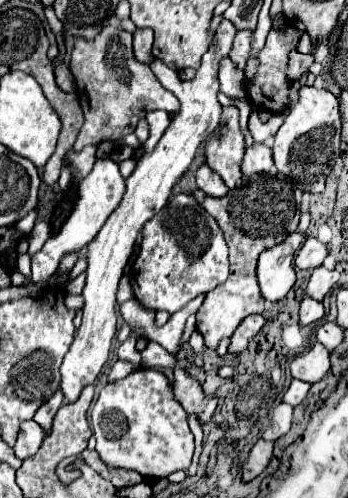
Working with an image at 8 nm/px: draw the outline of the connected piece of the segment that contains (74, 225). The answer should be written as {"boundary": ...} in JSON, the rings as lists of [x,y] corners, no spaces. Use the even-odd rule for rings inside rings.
{"boundary":[[[110,158],[96,160],[90,174],[80,182],[78,198],[72,206],[72,212],[70,212],[68,220],[62,224],[60,232],[50,236],[50,240],[46,240],[42,250],[32,256],[32,280],[34,282],[46,282],[56,272],[56,268],[58,268],[58,264],[60,264],[60,260],[66,252],[82,250],[88,242],[92,242],[94,236],[98,234],[98,230],[102,228],[102,224],[106,222],[106,218],[120,204],[122,194],[124,194],[124,178],[118,170],[118,164],[112,162]]]}

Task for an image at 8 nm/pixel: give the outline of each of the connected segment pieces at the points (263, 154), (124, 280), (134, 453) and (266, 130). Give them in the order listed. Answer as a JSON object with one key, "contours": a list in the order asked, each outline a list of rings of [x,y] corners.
{"contours":[[[[252,144],[248,152],[244,152],[244,160],[240,164],[242,176],[250,176],[256,172],[270,172],[272,166],[274,166],[272,152],[266,144]]],[[[122,276],[120,278],[120,286],[118,286],[118,302],[126,302],[130,300],[134,294],[132,294],[132,286],[130,286],[130,280],[128,276]]],[[[152,368],[108,382],[92,406],[90,420],[96,434],[96,452],[108,466],[136,470],[142,476],[166,478],[176,470],[188,470],[194,452],[194,438],[184,408],[174,400],[170,380]]],[[[288,108],[279,114],[273,114],[267,122],[260,122],[258,114],[250,114],[250,134],[256,142],[264,142],[268,136],[274,136],[288,115]]]]}

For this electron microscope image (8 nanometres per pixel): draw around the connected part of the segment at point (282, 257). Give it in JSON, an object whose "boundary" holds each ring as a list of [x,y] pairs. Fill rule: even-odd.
{"boundary":[[[296,230],[288,234],[286,240],[276,244],[274,248],[268,248],[268,252],[260,254],[260,260],[256,264],[256,276],[260,280],[260,292],[266,300],[282,300],[294,286],[294,256],[296,248],[300,248],[304,240],[306,236]]]}

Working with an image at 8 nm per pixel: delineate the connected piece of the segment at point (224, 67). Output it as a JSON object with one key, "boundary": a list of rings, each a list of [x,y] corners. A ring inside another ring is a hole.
{"boundary":[[[224,60],[218,68],[220,90],[230,98],[246,98],[246,76],[240,68],[236,68],[230,60]]]}

